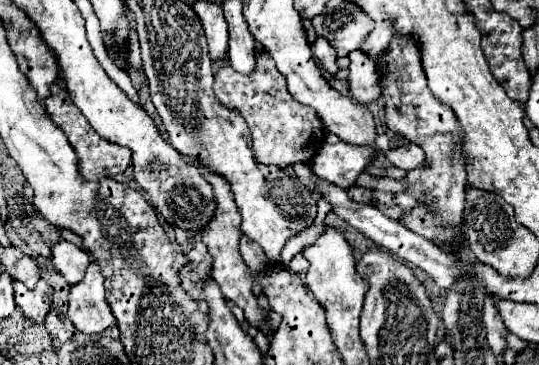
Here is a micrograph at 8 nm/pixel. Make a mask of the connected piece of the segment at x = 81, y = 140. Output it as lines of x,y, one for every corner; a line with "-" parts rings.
59,84
51,86
51,96
45,100
45,110
49,114
49,118
65,132
65,136
69,138
71,146
75,148
77,156
79,156
79,170
87,180
99,180
105,176
115,176
125,172
131,166
131,150
117,146
105,138
101,138
91,124
87,122
87,118
81,114
81,110
71,102
71,96
65,88
61,88

